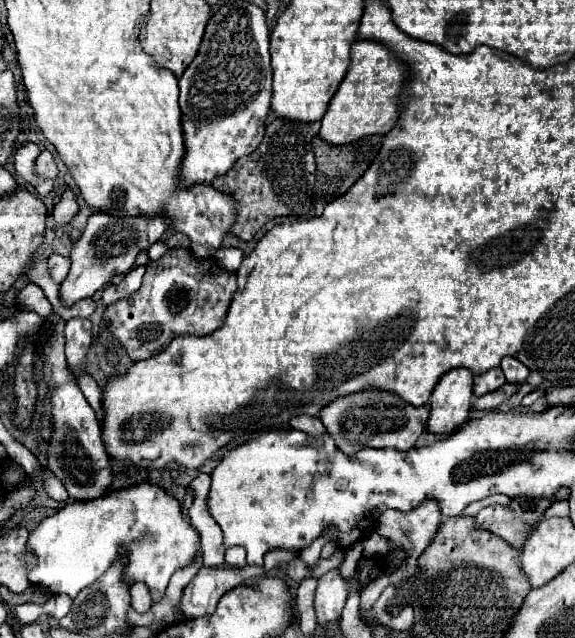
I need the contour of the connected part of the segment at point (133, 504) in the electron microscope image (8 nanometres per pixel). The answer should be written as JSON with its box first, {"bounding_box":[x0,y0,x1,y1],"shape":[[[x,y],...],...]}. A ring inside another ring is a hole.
{"bounding_box":[27,482,199,600],"shape":[[[141,482],[137,486],[115,490],[99,500],[89,502],[67,502],[57,514],[43,518],[37,528],[29,534],[27,550],[35,556],[37,564],[29,570],[29,582],[51,590],[53,594],[67,594],[75,598],[85,586],[91,586],[103,572],[111,566],[117,556],[119,546],[123,546],[129,554],[129,564],[125,568],[125,578],[129,582],[143,582],[151,590],[151,598],[159,600],[169,584],[169,578],[175,570],[191,564],[199,548],[199,534],[193,526],[183,518],[179,502],[167,494],[163,488]]]}

